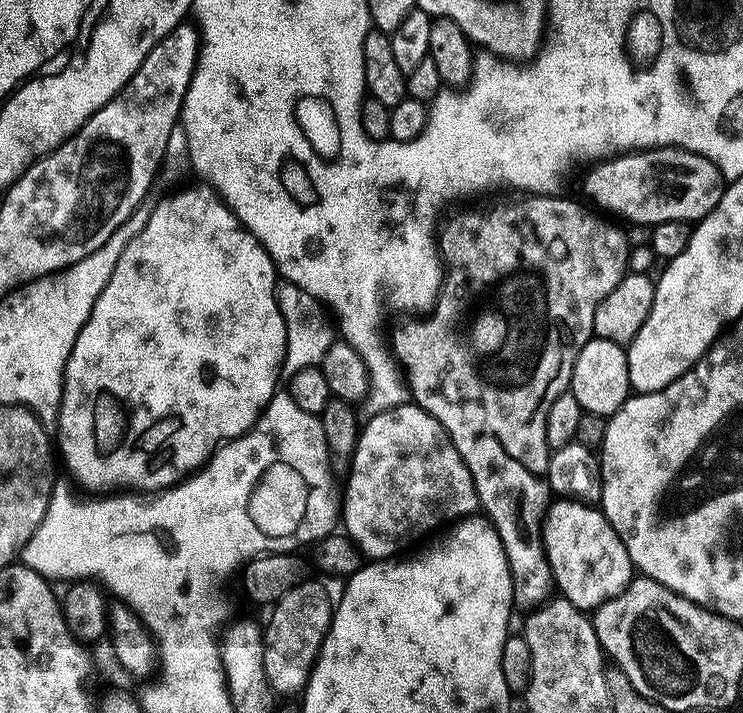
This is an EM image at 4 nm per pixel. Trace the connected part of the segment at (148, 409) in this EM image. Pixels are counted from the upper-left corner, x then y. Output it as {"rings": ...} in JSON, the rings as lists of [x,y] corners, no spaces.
{"rings":[[[199,187],[184,188],[180,196],[168,196],[164,204],[155,205],[148,228],[142,230],[142,234],[134,238],[130,246],[126,246],[122,258],[118,258],[118,266],[114,274],[110,274],[110,282],[93,306],[92,316],[85,322],[84,331],[78,334],[76,347],[72,349],[64,374],[64,393],[60,399],[58,421],[58,452],[64,455],[65,466],[76,475],[77,485],[109,484],[112,487],[109,489],[120,490],[125,484],[128,487],[125,489],[140,494],[167,490],[197,471],[221,444],[249,432],[256,425],[264,407],[277,395],[276,372],[278,376],[278,366],[284,362],[284,319],[278,315],[276,307],[276,265],[261,249],[259,240],[238,226],[236,215],[222,202],[221,197],[215,195],[211,187]]]}

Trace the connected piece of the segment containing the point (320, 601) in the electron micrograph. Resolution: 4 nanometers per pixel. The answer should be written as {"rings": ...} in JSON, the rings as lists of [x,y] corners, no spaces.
{"rings":[[[305,579],[292,585],[284,597],[277,600],[271,609],[272,617],[268,620],[268,628],[263,629],[264,637],[264,674],[268,679],[268,687],[273,693],[299,693],[308,683],[312,665],[316,663],[316,655],[320,653],[322,642],[332,625],[333,601],[328,601],[328,592],[316,580]]]}

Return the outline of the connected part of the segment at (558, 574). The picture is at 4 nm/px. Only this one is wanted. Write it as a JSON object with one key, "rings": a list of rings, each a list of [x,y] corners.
{"rings":[[[571,498],[553,499],[542,521],[542,539],[555,587],[575,608],[595,610],[623,592],[632,580],[634,567],[626,546],[601,509],[591,503]]]}

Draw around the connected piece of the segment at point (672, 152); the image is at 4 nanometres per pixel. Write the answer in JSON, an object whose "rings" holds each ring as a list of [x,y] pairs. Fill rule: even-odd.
{"rings":[[[675,146],[633,150],[597,164],[584,180],[584,192],[597,204],[595,207],[609,208],[624,220],[647,226],[671,220],[699,222],[718,206],[726,187],[713,160]]]}

